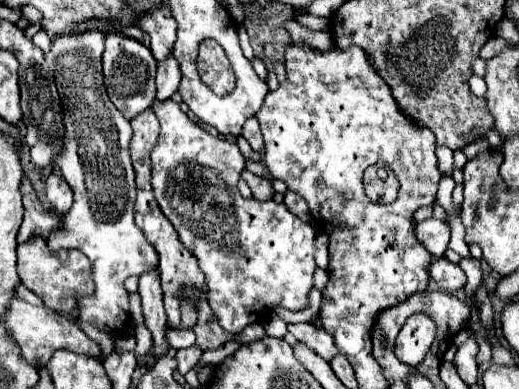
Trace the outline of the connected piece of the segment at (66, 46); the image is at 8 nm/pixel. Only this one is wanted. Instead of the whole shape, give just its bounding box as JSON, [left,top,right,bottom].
[46,31,158,333]

